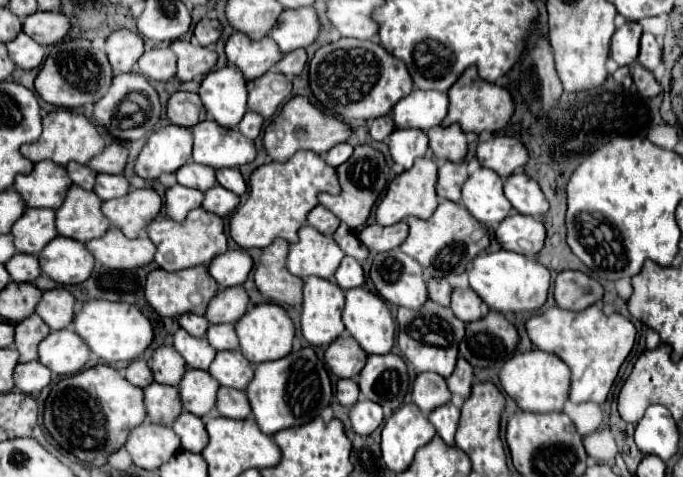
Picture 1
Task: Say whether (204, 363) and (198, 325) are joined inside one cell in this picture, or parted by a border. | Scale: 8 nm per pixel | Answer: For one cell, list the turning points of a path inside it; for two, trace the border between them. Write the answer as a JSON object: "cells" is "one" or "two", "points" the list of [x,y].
{"cells":"two","points":[[180,327],[184,328],[187,332],[190,332],[193,336],[196,336],[197,338],[206,337]]}

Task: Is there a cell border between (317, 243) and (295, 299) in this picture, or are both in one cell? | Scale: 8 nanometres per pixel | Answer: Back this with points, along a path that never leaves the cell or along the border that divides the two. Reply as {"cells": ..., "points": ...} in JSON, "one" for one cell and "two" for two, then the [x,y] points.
{"cells":"two","points":[[290,243],[289,255],[286,261],[287,268],[291,274],[302,278],[304,281]]}

